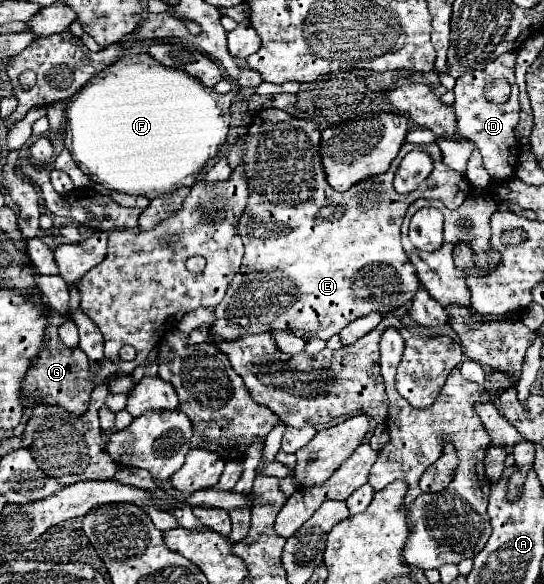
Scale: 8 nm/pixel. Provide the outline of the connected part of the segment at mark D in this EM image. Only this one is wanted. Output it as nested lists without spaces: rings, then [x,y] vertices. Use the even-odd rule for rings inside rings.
[[[508,51],[500,55],[496,61],[488,63],[486,69],[482,71],[464,73],[462,77],[458,77],[454,85],[454,95],[456,95],[454,111],[458,119],[458,131],[462,137],[470,139],[480,149],[484,159],[484,169],[490,173],[492,181],[504,181],[512,177],[518,161],[518,139],[514,135],[514,129],[520,119],[520,103],[518,103],[518,85],[514,77],[514,67],[516,67],[516,51]],[[496,79],[506,79],[512,85],[512,95],[502,105],[490,103],[484,97],[484,85]]]

